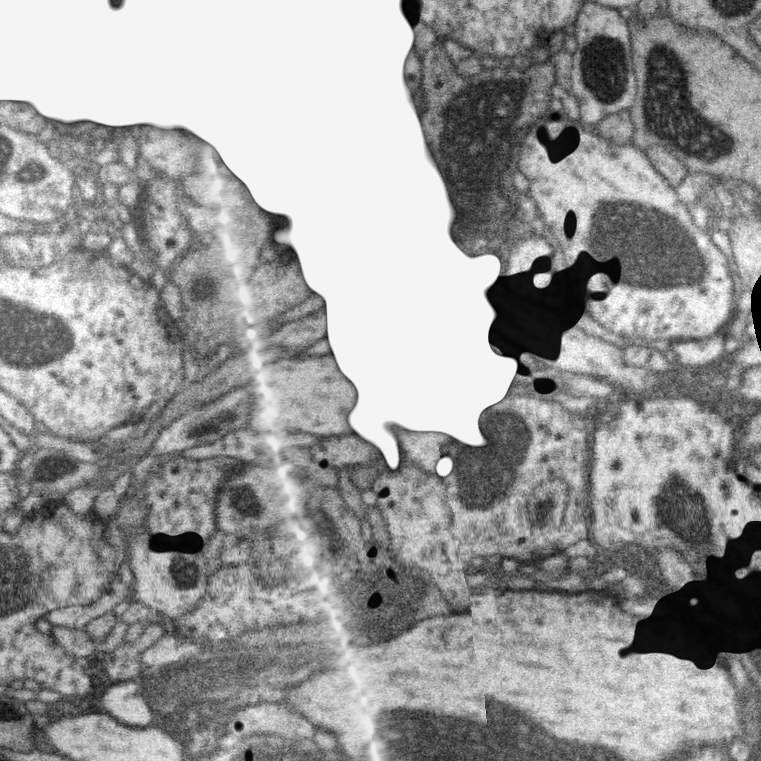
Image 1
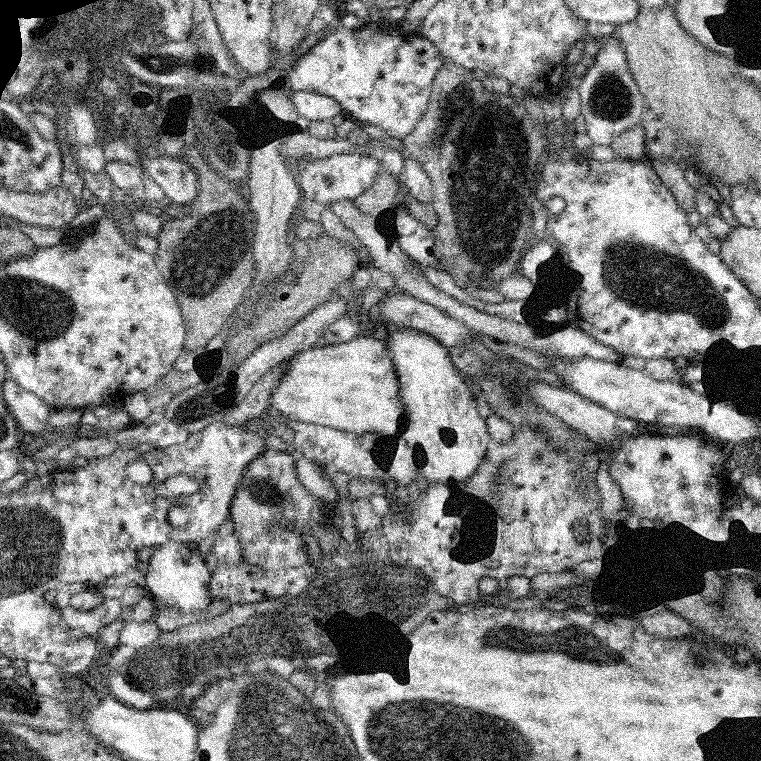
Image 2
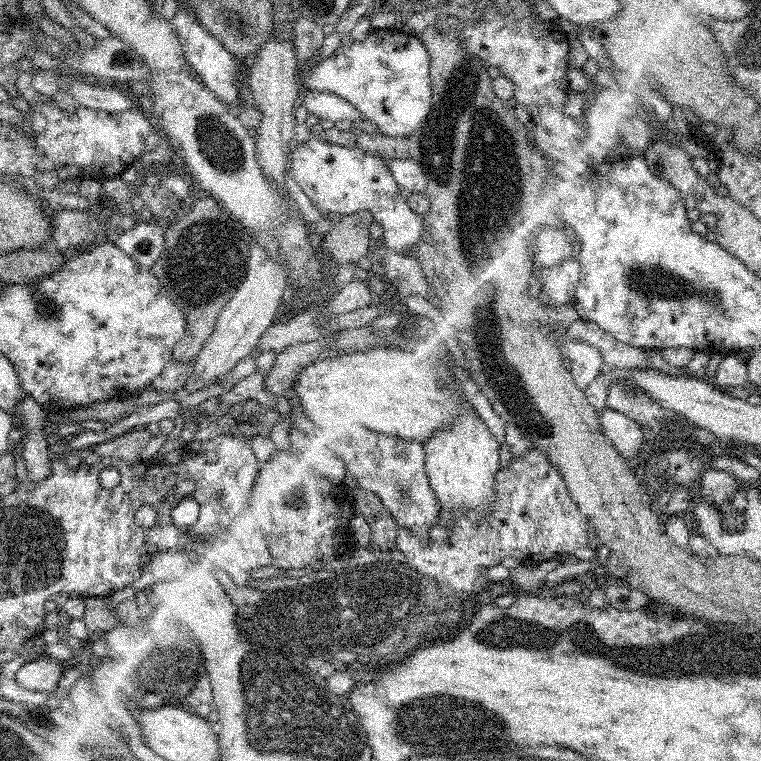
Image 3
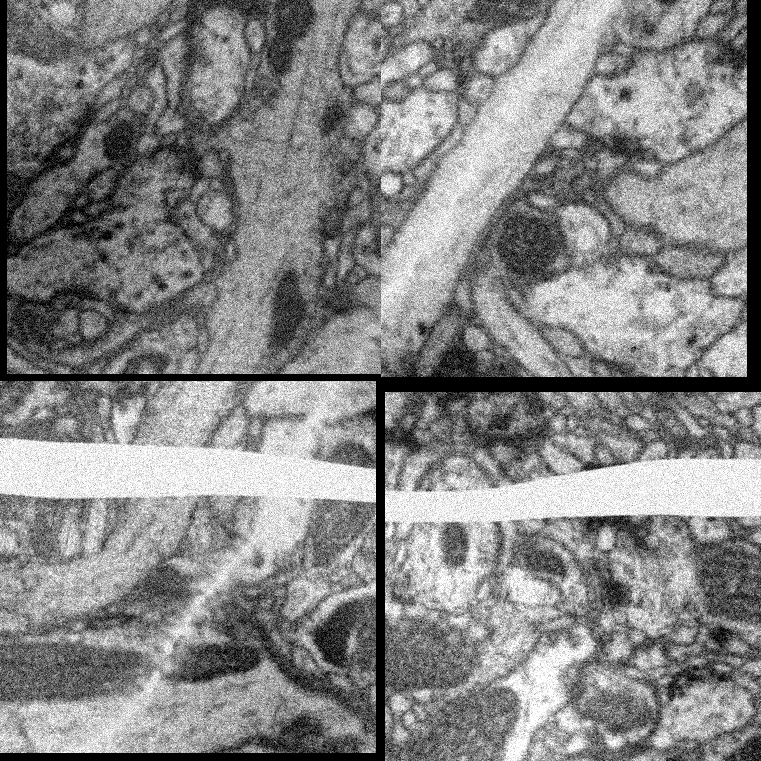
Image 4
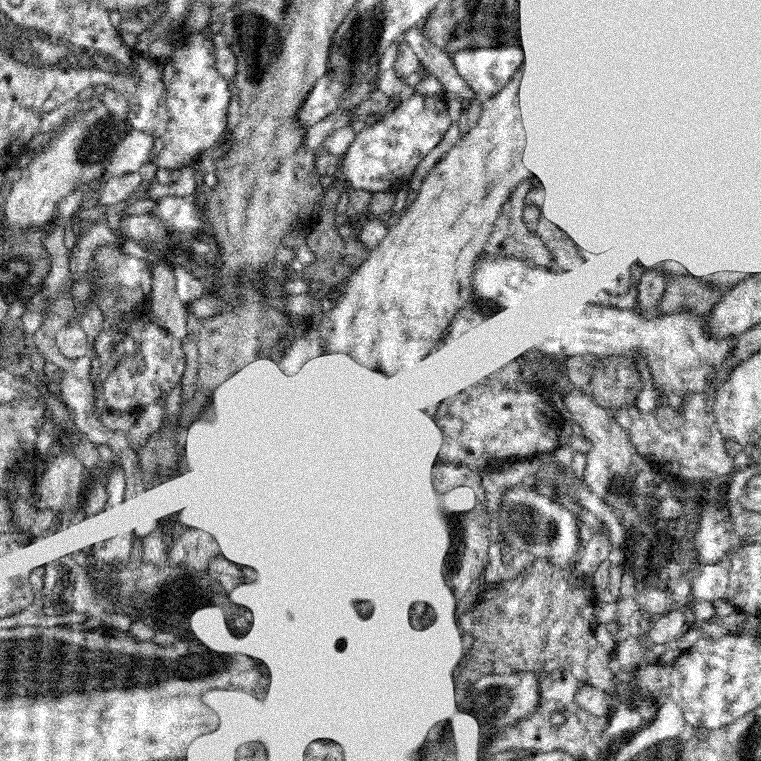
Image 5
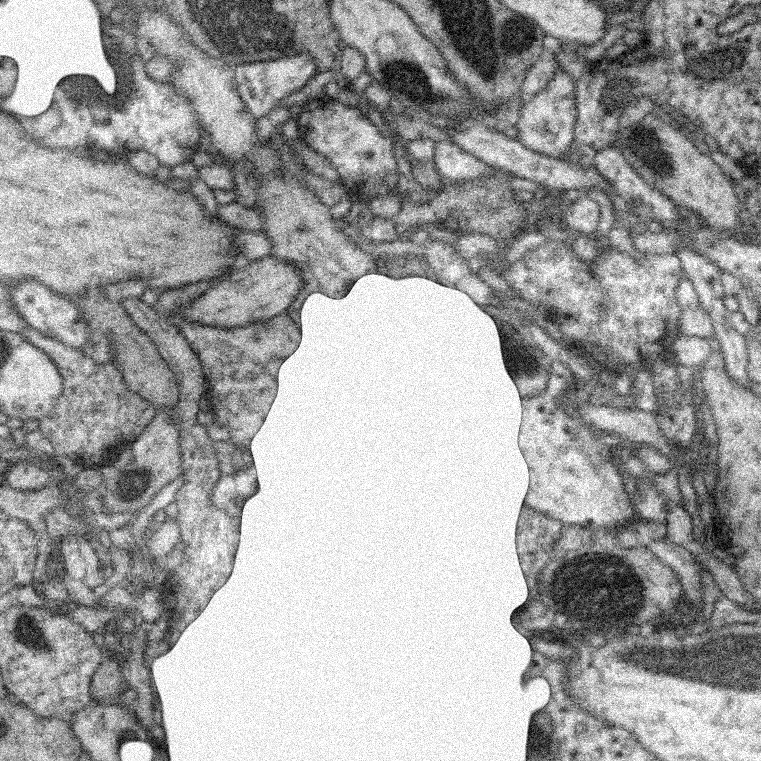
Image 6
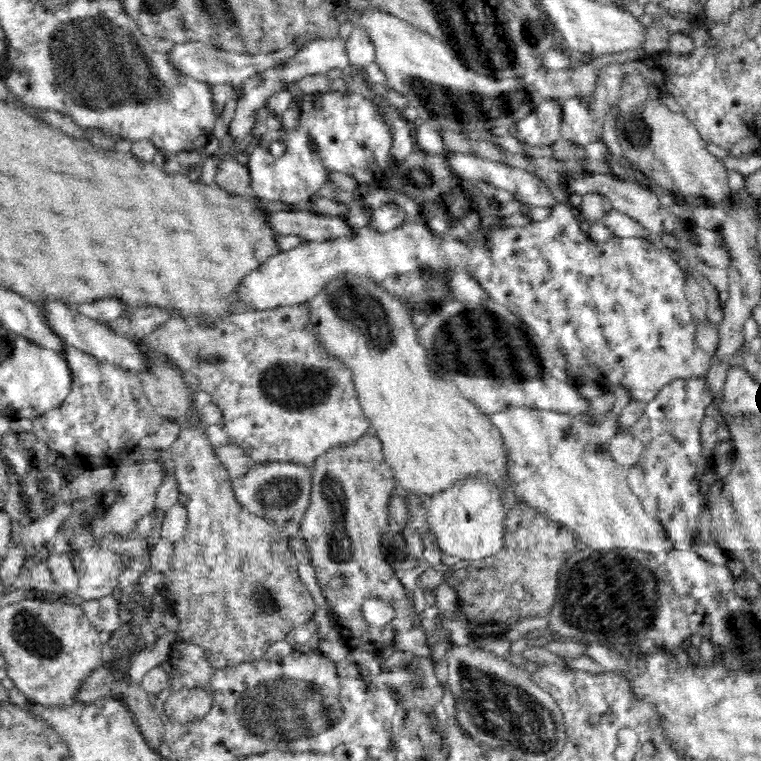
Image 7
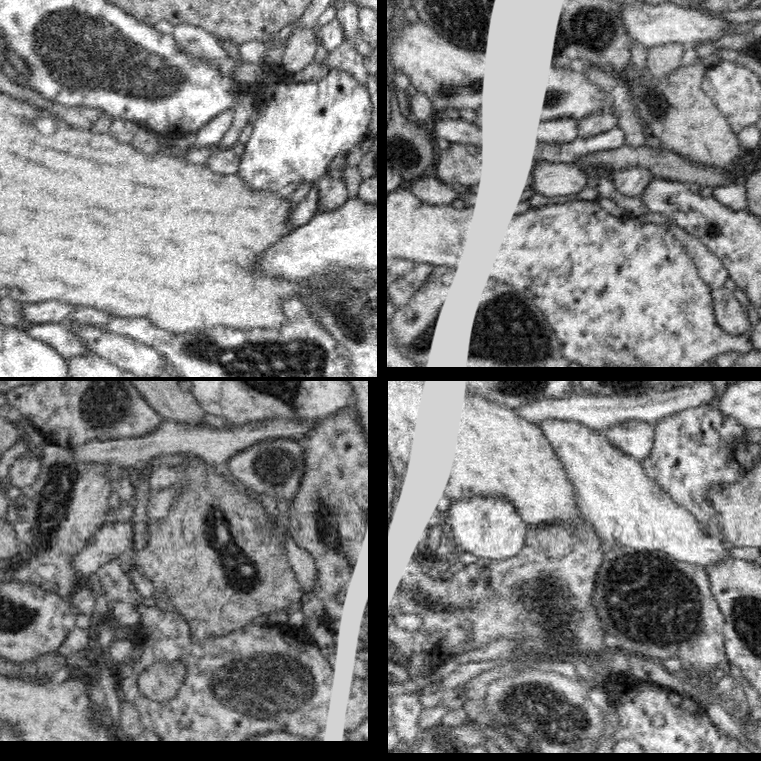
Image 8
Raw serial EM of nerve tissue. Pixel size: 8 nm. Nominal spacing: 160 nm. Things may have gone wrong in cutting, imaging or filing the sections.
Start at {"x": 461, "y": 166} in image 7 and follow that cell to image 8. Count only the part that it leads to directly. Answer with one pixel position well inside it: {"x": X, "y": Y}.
{"x": 553, "y": 179}

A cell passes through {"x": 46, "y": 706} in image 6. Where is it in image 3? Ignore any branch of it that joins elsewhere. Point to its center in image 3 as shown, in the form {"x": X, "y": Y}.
{"x": 43, "y": 675}

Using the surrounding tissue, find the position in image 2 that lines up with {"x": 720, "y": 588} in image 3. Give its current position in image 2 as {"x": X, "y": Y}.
{"x": 716, "y": 593}

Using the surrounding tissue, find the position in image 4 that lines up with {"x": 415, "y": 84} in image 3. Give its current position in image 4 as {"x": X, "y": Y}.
{"x": 354, "y": 37}

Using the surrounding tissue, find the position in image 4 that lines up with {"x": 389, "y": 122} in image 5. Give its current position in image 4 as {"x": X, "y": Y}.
{"x": 389, "y": 102}

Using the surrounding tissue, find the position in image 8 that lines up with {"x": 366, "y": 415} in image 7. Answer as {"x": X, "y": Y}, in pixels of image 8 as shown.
{"x": 333, "y": 390}

